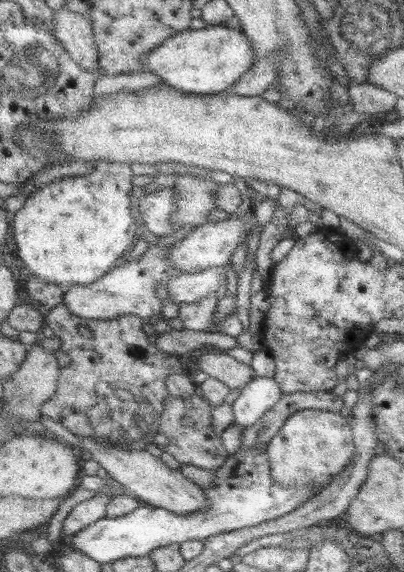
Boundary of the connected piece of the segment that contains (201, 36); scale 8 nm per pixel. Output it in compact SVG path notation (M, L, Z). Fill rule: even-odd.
M208 25L201 30L187 30L177 33L170 40L152 50L144 58L144 70L155 71L161 78L162 83L169 86L179 87L179 90L193 94L217 95L231 90L252 68L256 62L256 50L254 40L243 30L233 30L225 25Z

